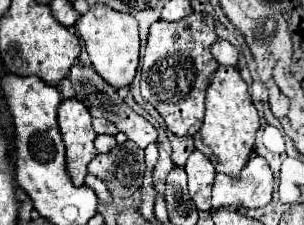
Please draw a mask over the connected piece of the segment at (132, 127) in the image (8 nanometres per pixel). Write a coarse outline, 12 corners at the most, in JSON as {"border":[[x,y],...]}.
{"border":[[74,63],[74,97],[142,149],[156,129],[94,67]]}

